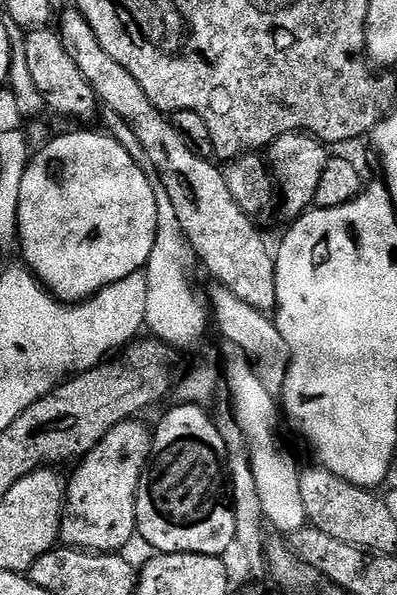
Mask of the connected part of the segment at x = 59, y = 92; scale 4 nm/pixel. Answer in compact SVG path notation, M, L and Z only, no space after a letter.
M43 27L29 30L25 34L22 46L28 75L32 75L32 83L36 83L36 88L44 99L46 109L51 114L73 118L78 123L86 123L89 122L86 120L97 109L97 113L99 112L98 96L92 91L88 79L84 79L84 75L80 75L80 69L76 67L76 63L72 63L72 57L68 55L68 51L64 51L64 43L53 28Z

